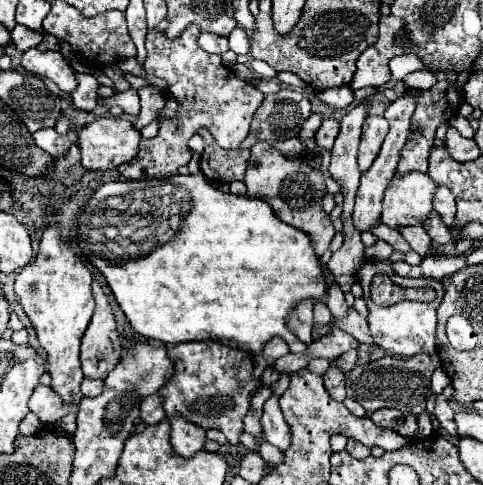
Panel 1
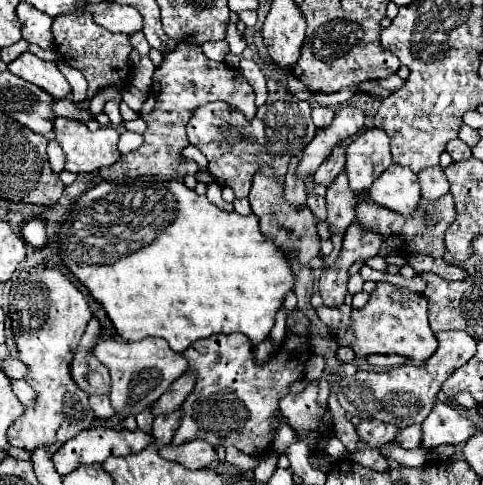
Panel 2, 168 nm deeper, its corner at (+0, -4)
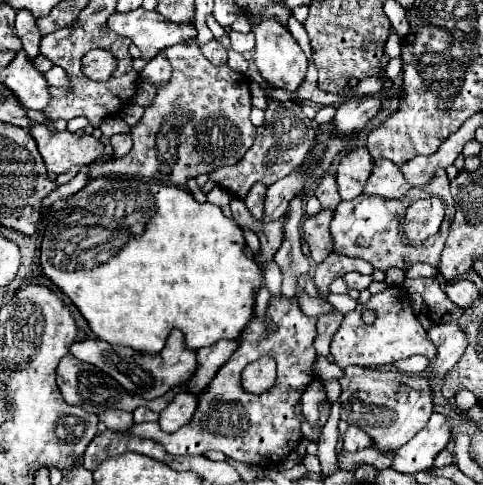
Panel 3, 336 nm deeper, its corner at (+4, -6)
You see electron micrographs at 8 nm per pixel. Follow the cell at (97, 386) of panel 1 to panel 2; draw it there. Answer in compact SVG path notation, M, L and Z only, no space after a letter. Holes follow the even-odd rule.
M90 397L90 407L94 409L96 417L104 417L104 419L110 419L114 417L114 409L110 405L110 399L108 397Z

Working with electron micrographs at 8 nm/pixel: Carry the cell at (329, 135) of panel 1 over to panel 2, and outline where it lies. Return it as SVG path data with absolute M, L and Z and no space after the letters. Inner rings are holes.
M338 145L338 149L334 149L334 153L330 155L330 161L324 161L322 167L318 167L318 173L314 175L314 181L318 185L332 185L334 179L342 173L344 169L344 163L346 163L346 153L344 153L344 147Z

